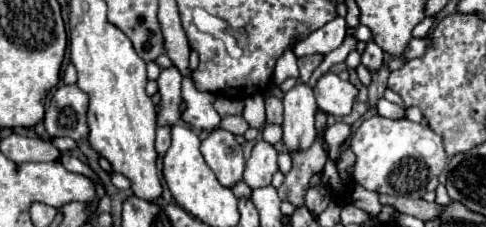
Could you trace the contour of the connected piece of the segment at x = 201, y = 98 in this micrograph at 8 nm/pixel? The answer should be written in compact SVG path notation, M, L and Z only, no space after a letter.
M184 78L182 80L182 98L186 100L186 110L182 112L184 122L188 122L190 126L194 126L198 130L214 130L220 126L222 118L212 106L216 96L196 90L194 82L190 78Z

